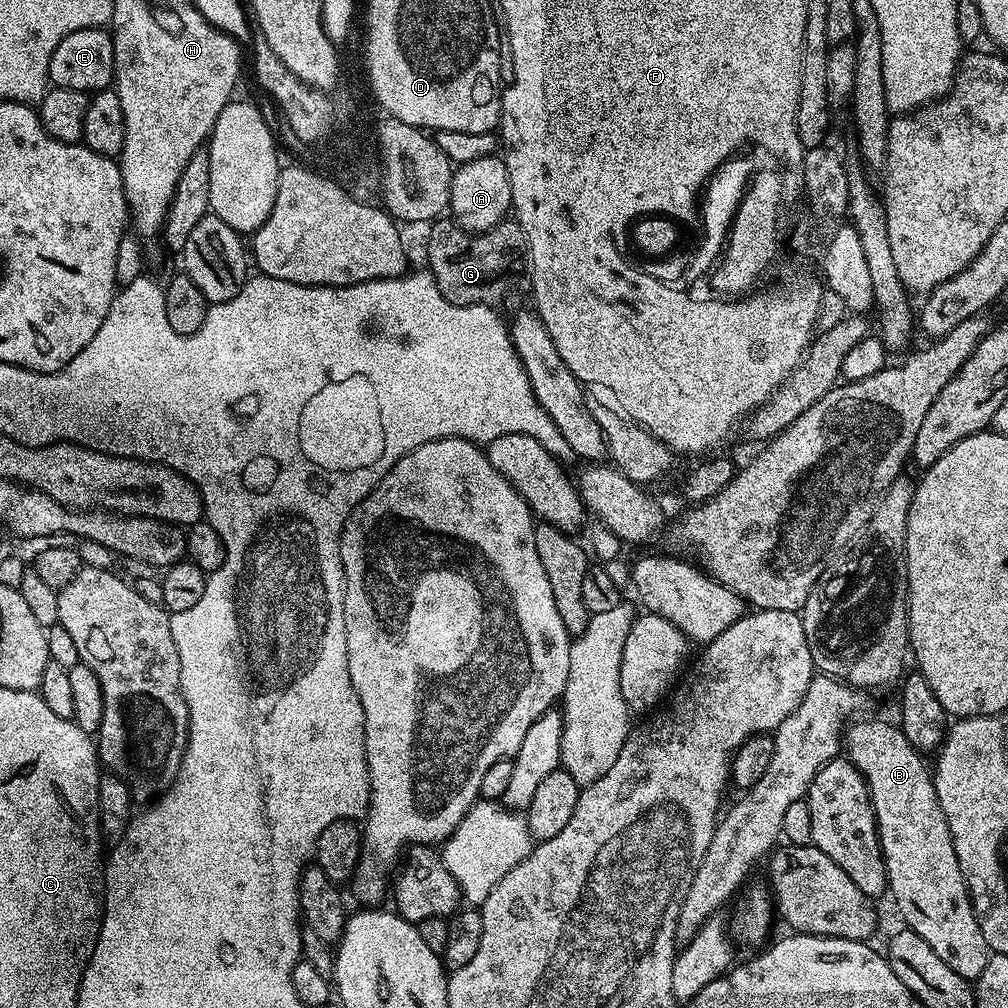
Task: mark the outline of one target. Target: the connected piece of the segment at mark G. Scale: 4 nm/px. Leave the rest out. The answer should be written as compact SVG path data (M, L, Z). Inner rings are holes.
M440 218L428 232L428 264L442 298L458 306L467 304L499 305L504 296L504 284L500 279L508 272L516 251L525 247L524 232L515 219L505 218L487 232L469 235L459 224L448 218ZM433 227L433 228L432 228Z

